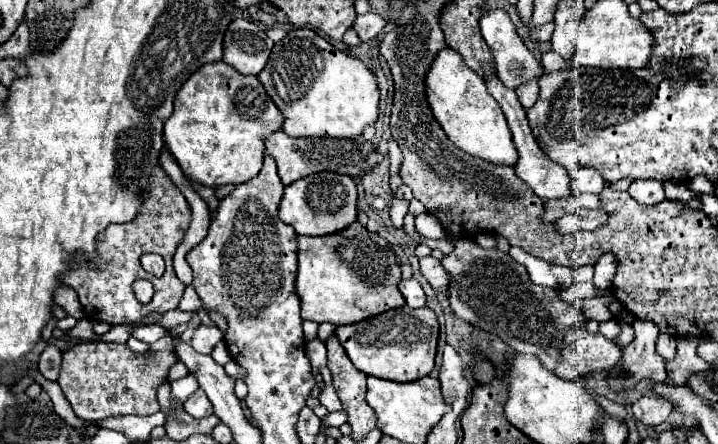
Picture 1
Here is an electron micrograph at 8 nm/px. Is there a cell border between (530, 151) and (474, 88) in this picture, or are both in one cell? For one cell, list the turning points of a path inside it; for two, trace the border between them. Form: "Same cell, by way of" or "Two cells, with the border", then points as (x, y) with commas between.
Two cells, with the border (485, 78), (486, 89), (502, 108), (513, 135), (513, 142), (518, 152), (517, 163), (514, 168)

